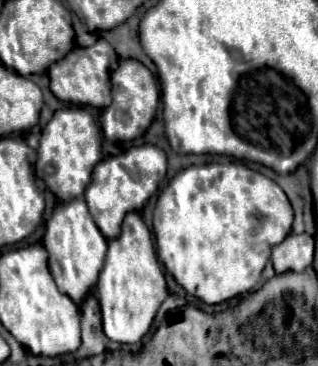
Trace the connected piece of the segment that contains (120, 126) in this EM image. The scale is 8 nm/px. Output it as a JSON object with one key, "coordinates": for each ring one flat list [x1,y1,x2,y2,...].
{"coordinates":[[121,59,119,67,111,73,113,101,102,111,100,125,103,136,109,141,133,141,145,133,151,125,157,105,159,105,159,87,153,73,135,59]]}

